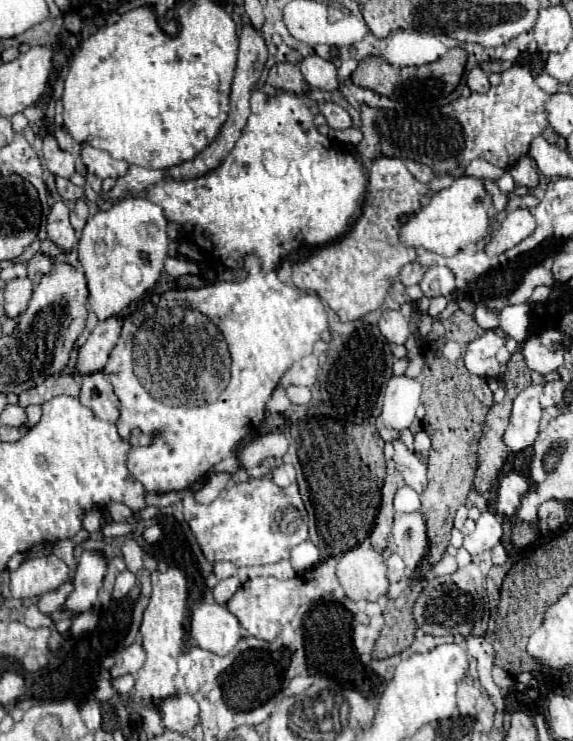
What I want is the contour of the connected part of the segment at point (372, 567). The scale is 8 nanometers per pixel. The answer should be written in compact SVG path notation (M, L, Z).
M354 547L346 551L336 565L336 577L348 599L378 601L388 591L386 561L372 547Z

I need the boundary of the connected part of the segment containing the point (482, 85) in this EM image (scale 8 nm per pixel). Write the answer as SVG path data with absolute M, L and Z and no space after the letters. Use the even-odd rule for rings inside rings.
M474 67L474 69L468 73L468 87L472 89L472 92L486 93L486 91L490 89L488 73L484 73L480 67Z

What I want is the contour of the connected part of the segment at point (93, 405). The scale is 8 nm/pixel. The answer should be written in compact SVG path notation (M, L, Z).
M92 373L82 377L82 389L80 389L80 403L88 409L92 409L94 417L116 423L120 417L120 401L114 395L112 385L106 381L104 373Z

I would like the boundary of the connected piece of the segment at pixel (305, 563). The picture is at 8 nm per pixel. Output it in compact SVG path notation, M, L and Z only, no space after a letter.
M304 541L304 543L296 545L292 549L292 555L286 559L292 561L292 567L296 569L296 574L300 574L320 561L320 553L318 553L316 545L312 545L310 541Z

